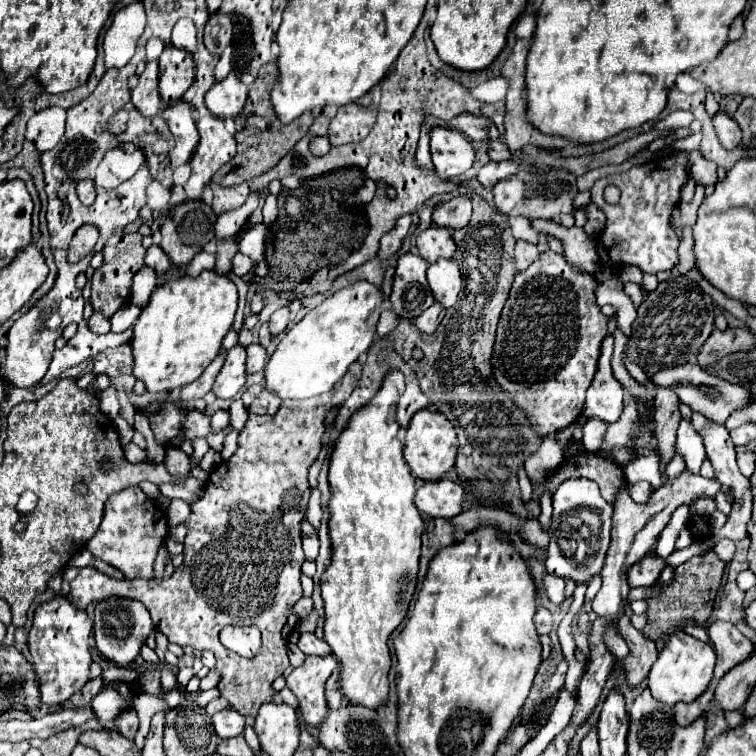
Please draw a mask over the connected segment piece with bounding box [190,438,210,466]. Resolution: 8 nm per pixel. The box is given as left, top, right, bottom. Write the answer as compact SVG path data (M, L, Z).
M194 438L192 440L192 448L194 448L194 458L192 458L192 466L198 466L198 462L200 462L200 458L210 450L210 446L208 446L208 442L206 442L206 438Z

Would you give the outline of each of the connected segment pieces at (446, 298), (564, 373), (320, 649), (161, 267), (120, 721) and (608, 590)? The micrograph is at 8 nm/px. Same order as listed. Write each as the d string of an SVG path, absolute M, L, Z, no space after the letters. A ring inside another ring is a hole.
M438 260L428 268L428 286L444 308L450 308L458 300L458 292L462 288L460 268L454 260Z
M548 250L540 254L540 258L526 272L516 274L510 296L502 308L490 360L492 374L494 380L510 392L512 404L526 412L530 426L538 436L560 432L562 428L576 422L584 410L586 390L598 370L600 346L608 334L608 318L602 314L600 306L594 300L594 288L594 276L580 274L562 256Z
M302 634L300 636L300 640L298 640L298 648L304 652L304 654L312 654L312 656L330 656L332 654L332 650L330 650L330 646L324 642L324 640L320 640L320 638L316 638L314 634Z
M150 246L150 248L146 250L146 266L150 266L156 274L164 274L164 272L172 266L172 262L170 262L170 258L162 252L160 246Z
M132 706L126 708L126 710L116 718L114 726L116 726L116 730L118 730L122 736L126 736L128 740L134 740L134 734L138 732L138 716L136 716L136 710L134 710Z
M685 468L675 480L666 481L656 490L648 503L636 504L628 494L628 484L624 484L622 492L618 492L616 504L613 505L612 542L606 554L606 566L602 570L602 588L592 600L592 610L598 616L622 616L630 590L626 580L628 568L652 552L660 532L664 530L678 506L690 506L698 498L714 498L720 492L720 488L722 484L718 484L718 480L706 480L700 474L692 474Z

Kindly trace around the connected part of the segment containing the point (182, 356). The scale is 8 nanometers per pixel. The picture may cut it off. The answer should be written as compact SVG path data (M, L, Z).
M212 270L196 278L180 276L158 286L132 328L134 336L130 346L134 356L134 378L142 380L152 394L170 392L198 380L220 352L222 338L232 328L236 308L236 286L228 276L220 276Z

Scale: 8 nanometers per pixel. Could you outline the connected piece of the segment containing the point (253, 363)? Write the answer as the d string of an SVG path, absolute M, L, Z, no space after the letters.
M250 344L246 348L246 372L254 374L264 370L266 366L266 350L260 344Z

